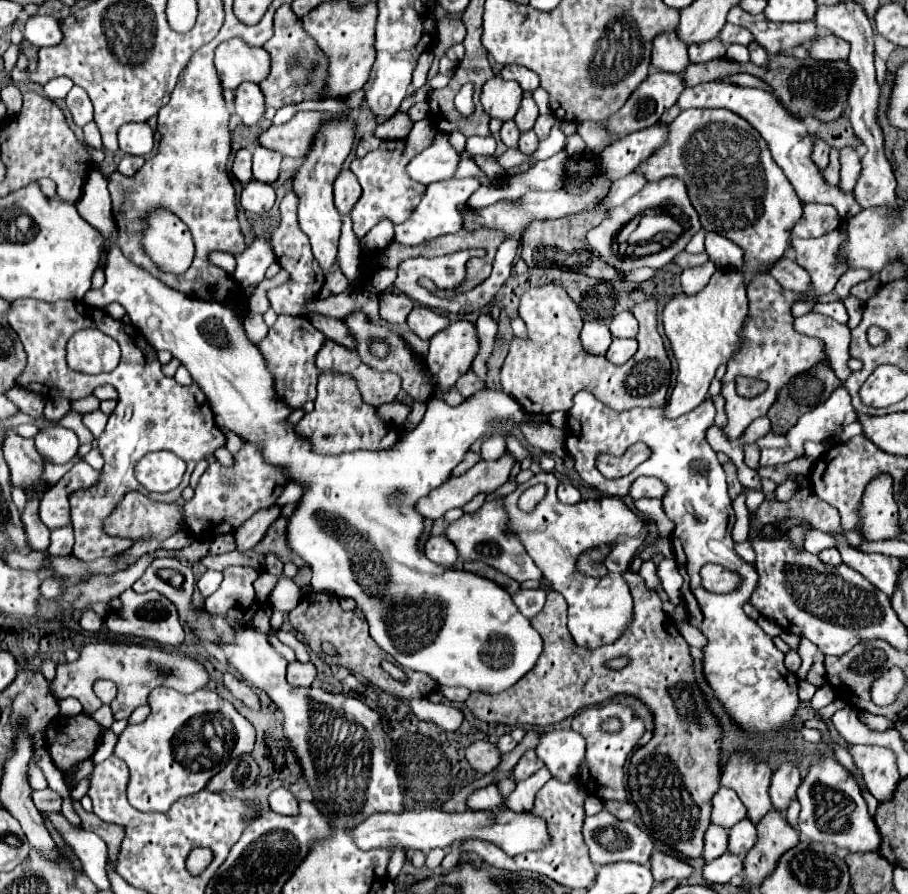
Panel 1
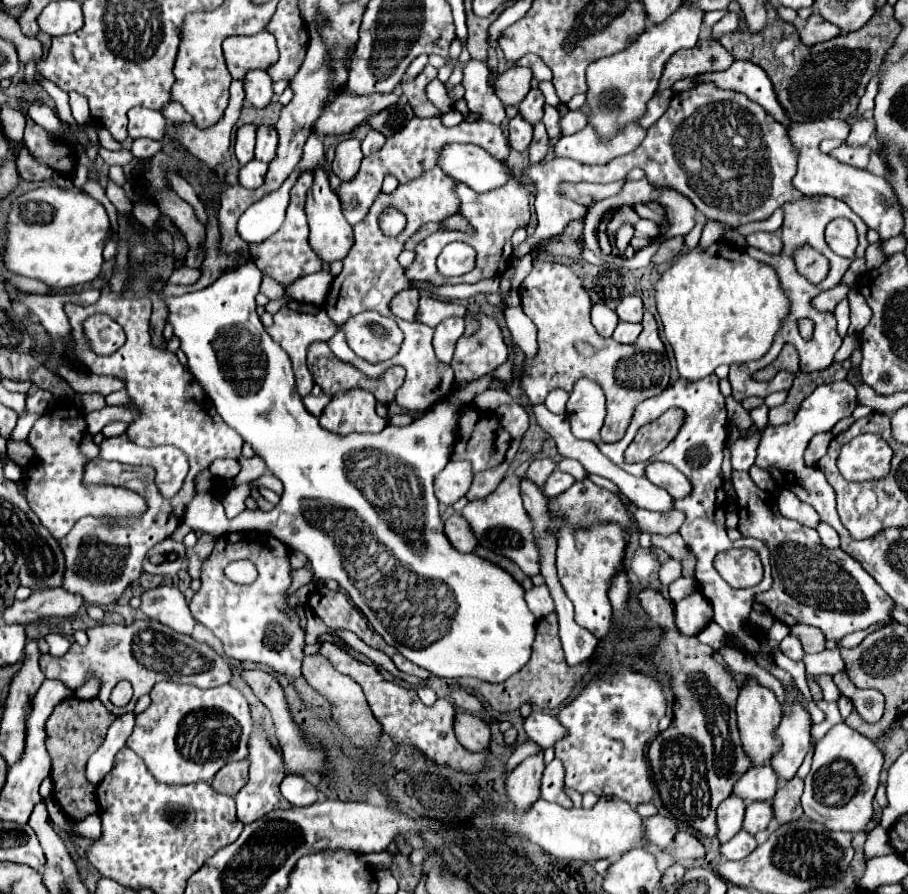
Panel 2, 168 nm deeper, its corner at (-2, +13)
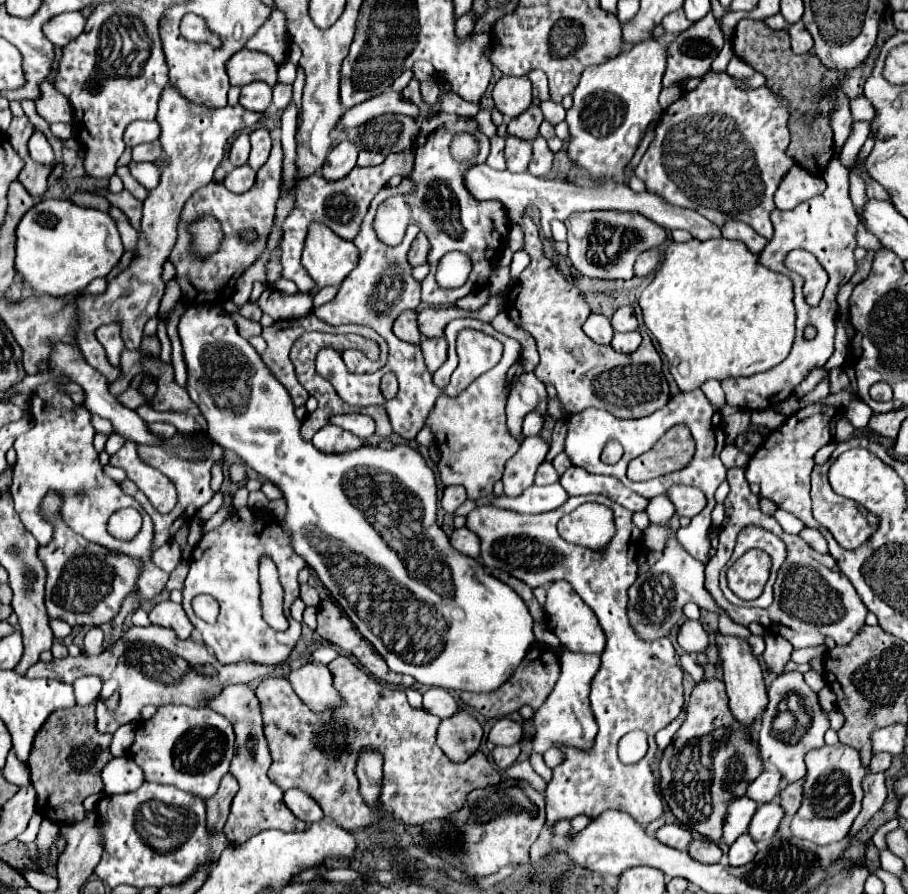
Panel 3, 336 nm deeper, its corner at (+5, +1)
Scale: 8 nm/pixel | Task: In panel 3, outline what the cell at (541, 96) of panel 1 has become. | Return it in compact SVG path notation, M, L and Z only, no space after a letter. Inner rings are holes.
M545 100L545 102L541 102L541 110L543 110L545 120L549 120L553 126L557 126L559 122L565 120L565 108L561 104Z

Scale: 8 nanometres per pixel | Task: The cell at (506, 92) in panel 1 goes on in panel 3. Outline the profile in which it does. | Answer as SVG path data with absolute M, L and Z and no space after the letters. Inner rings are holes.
M503 76L493 88L493 100L503 116L515 118L531 104L531 82L525 76Z

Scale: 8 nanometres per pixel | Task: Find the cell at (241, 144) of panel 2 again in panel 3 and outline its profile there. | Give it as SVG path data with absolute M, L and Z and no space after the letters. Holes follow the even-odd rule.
M247 134L237 136L235 142L231 144L231 150L229 150L229 162L233 166L245 166L247 160L249 160L249 150L251 150L249 136Z

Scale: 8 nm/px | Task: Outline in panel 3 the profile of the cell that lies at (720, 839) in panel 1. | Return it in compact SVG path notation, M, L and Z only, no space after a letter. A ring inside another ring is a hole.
M747 796L737 798L729 804L725 814L725 824L723 824L723 840L727 846L731 846L741 834L747 832L749 820L753 818L755 810L757 810L757 802L753 802Z

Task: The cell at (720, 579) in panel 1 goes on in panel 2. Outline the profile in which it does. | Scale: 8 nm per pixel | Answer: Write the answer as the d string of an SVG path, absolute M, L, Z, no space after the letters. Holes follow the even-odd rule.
M749 548L720 552L716 556L716 570L730 586L736 589L756 586L764 574L757 552Z

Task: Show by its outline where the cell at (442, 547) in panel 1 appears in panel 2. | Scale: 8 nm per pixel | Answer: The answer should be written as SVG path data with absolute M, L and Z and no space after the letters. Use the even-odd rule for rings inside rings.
M452 514L446 520L444 532L448 534L452 546L460 552L474 552L474 548L478 546L476 536L472 534L472 526L468 526L468 522L460 514Z

